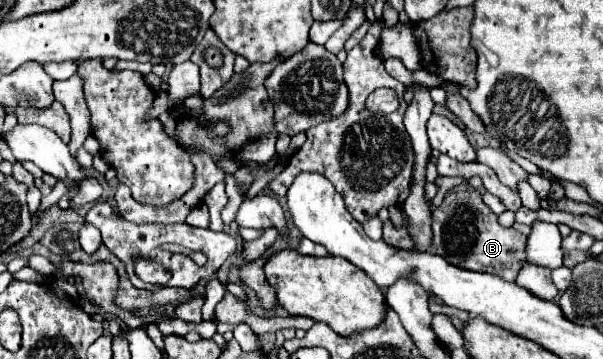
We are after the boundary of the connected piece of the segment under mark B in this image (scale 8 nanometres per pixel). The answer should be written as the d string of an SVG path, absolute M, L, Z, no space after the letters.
M477 190L451 192L439 208L433 208L433 248L453 266L489 272L511 282L525 262L525 234L501 226Z

